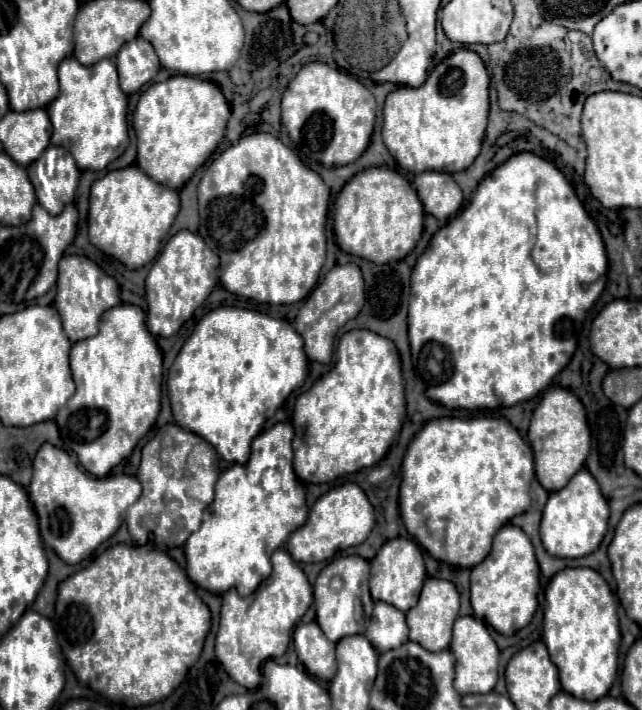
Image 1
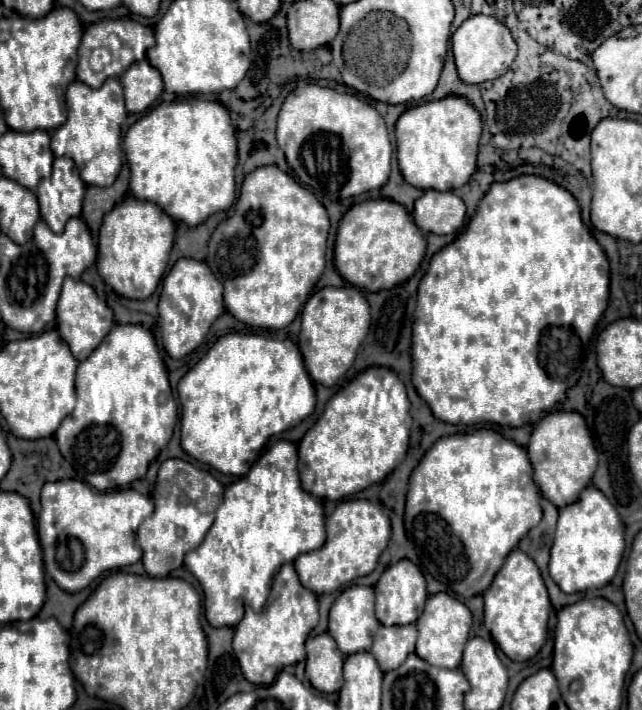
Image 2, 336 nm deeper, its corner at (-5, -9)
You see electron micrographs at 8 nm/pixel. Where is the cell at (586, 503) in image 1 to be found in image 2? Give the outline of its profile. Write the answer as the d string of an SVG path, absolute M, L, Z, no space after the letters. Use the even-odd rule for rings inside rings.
M589 485L581 493L579 503L563 507L559 511L557 531L549 559L549 573L559 585L559 589L563 593L577 593L587 589L601 589L611 583L625 551L623 531L625 527L617 509L593 485Z

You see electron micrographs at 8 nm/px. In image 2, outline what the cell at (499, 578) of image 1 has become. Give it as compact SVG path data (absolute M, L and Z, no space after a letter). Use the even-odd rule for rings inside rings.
M513 549L501 571L495 575L491 587L483 593L485 599L485 627L491 633L497 647L513 661L527 661L537 655L537 651L547 641L547 621L549 621L549 595L547 587L537 571L533 559L523 551Z

